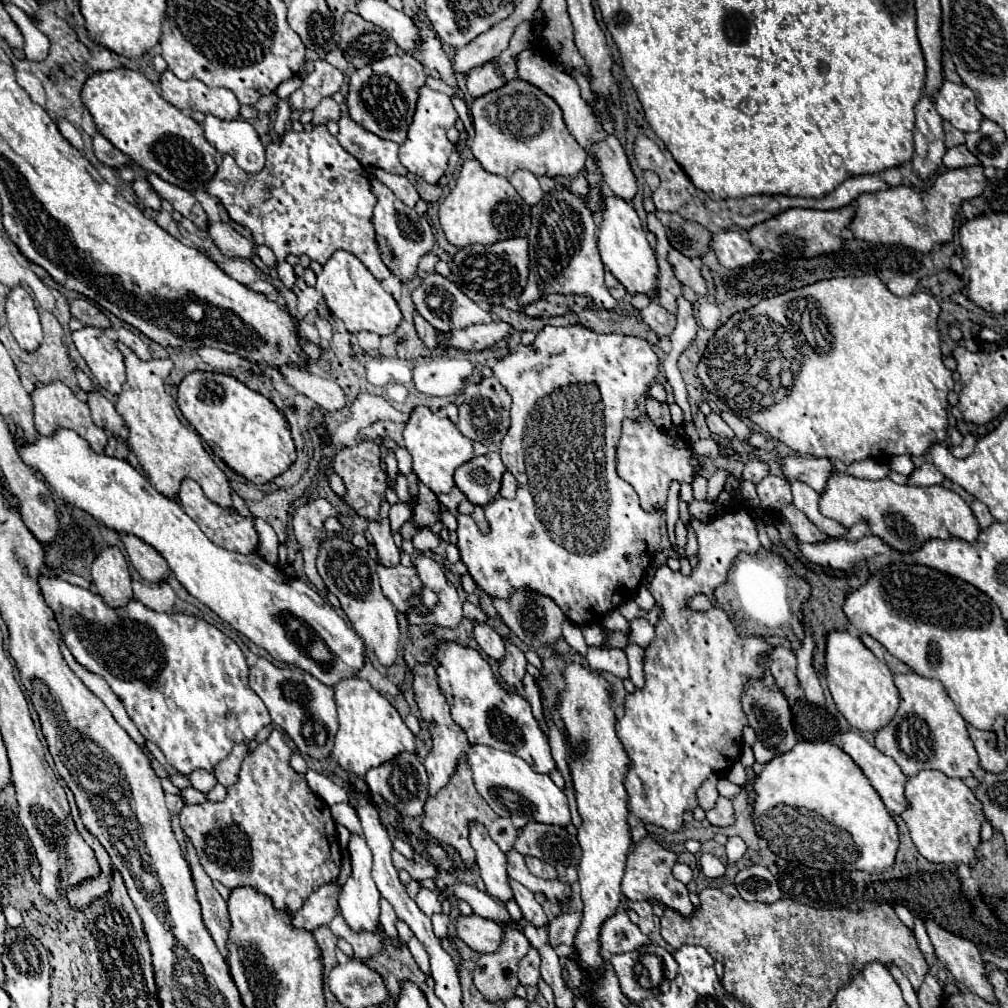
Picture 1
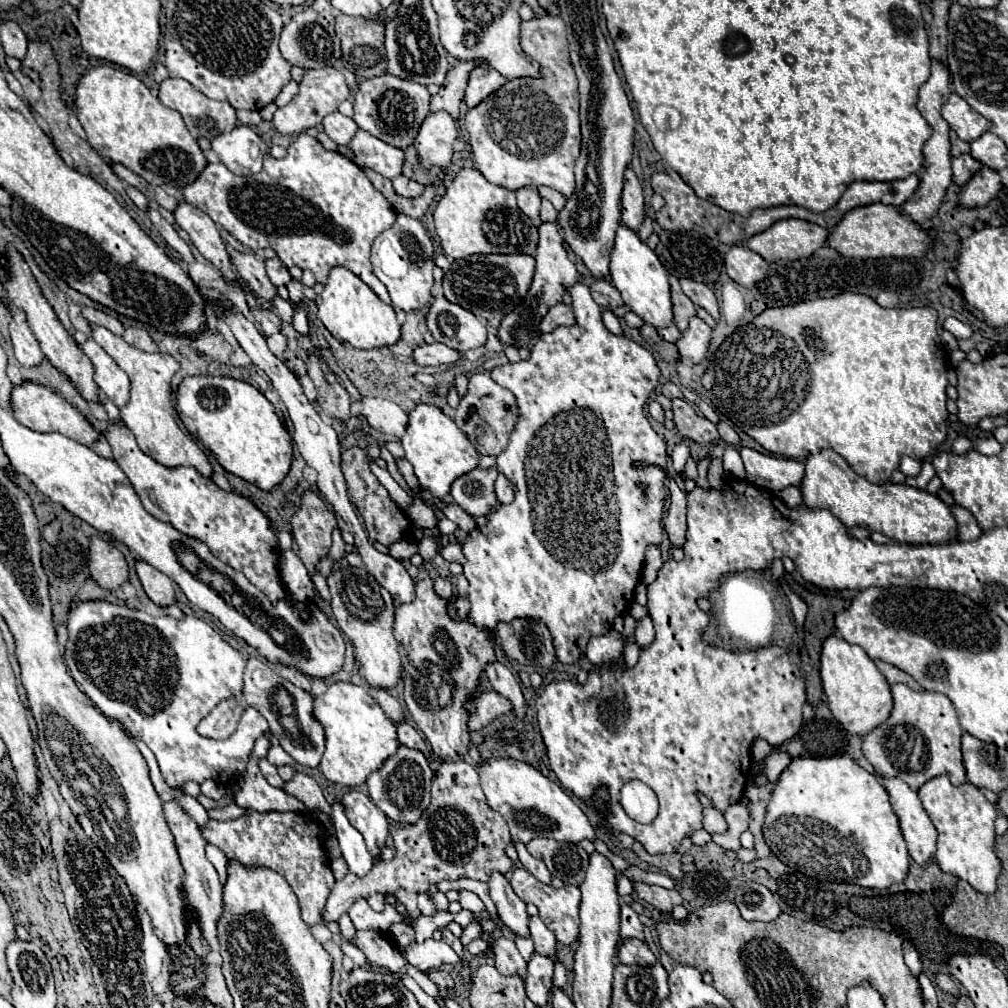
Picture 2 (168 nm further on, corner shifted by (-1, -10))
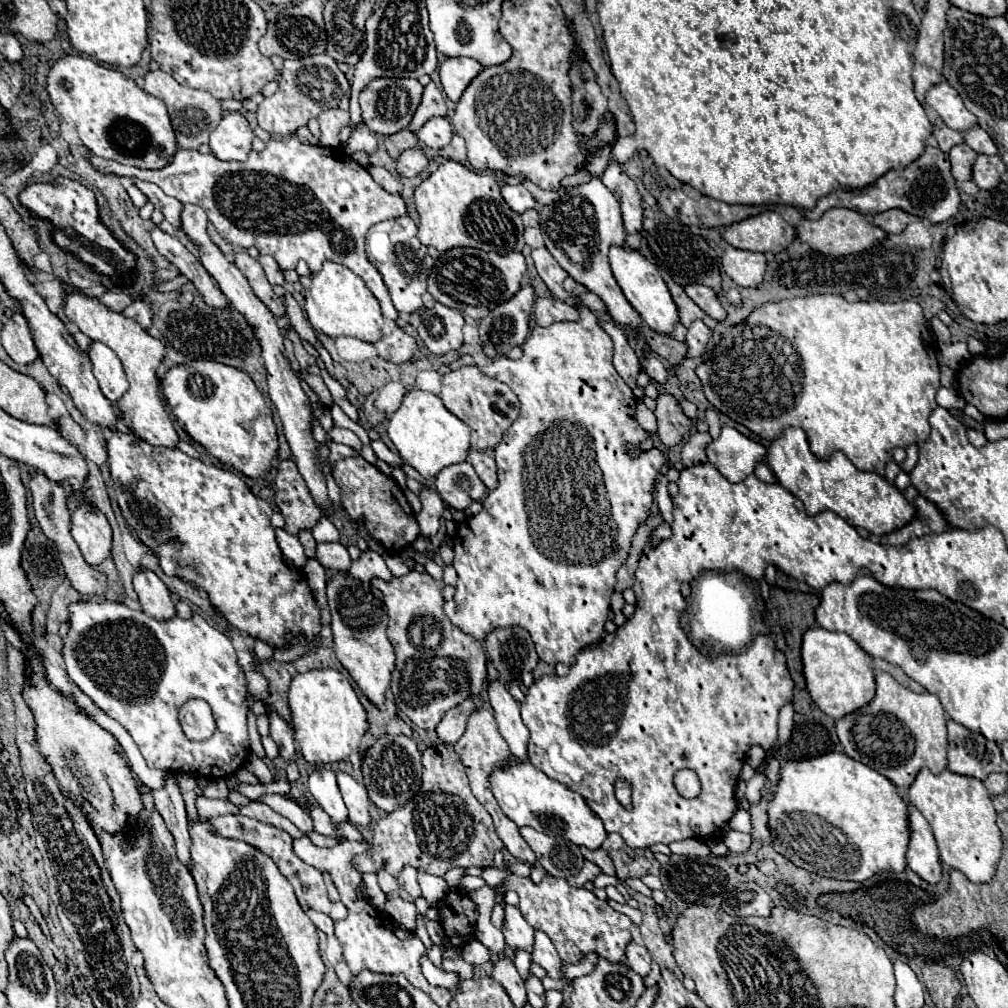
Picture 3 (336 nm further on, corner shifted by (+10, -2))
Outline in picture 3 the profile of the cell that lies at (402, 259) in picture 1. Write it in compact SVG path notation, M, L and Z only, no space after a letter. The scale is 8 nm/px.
M410 215L386 219L370 227L366 237L366 255L376 265L378 273L384 279L384 285L390 291L392 303L398 309L398 313L410 315L412 311L422 307L422 295L426 293L426 247L418 239L418 227L412 221Z

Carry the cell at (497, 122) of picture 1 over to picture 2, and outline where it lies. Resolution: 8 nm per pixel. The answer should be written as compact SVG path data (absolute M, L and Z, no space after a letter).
M549 13L521 21L519 41L523 51L529 53L531 59L537 59L541 75L511 79L491 93L489 99L467 111L465 127L469 131L469 145L473 147L475 169L479 169L489 183L511 191L549 185L569 197L575 189L573 167L579 155L581 131L577 77L569 59L565 23L561 15Z

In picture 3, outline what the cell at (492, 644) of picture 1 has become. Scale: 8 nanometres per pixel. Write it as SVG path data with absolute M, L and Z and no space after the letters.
M500 679L488 681L488 701L494 709L500 735L506 739L512 755L520 761L526 761L528 729L520 717L520 703L508 693L506 683Z

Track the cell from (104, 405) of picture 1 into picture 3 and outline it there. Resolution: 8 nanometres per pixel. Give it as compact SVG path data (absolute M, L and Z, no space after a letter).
M112 431L106 447L122 515L142 541L154 549L166 575L198 583L208 593L212 605L226 615L230 625L274 647L286 645L298 633L304 633L308 639L318 637L320 611L304 575L286 567L282 559L274 527L270 525L272 507L264 499L254 497L236 473L192 459L180 449L154 447L142 439L138 443L132 433L122 431Z

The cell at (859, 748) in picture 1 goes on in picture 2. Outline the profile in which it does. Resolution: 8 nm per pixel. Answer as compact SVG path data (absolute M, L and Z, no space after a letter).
M879 777L879 781L885 785L891 797L891 805L899 817L911 859L917 865L927 867L937 849L937 829L925 813L919 795L897 777Z

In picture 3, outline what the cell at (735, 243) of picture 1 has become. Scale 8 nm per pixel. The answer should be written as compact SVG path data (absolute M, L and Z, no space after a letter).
M726 245L722 253L722 267L742 287L756 287L764 279L766 257L762 253L736 249Z

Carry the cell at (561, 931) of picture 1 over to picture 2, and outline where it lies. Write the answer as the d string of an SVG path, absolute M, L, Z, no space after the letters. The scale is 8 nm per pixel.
M535 953L527 965L529 965L527 967L527 981L525 981L527 997L537 1007L545 1007L549 1003L549 991L553 987L551 977L553 977L553 965L555 965L555 961L549 959L549 957L543 957L539 953Z

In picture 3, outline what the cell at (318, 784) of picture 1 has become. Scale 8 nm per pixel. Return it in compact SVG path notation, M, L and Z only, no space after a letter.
M336 773L338 777L338 787L342 791L344 803L348 807L348 817L350 823L368 827L372 817L370 817L370 799L366 795L366 787L362 783L356 783L348 773Z

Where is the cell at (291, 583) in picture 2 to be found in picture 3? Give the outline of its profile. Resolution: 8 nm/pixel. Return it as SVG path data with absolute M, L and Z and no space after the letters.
M276 529L276 541L280 545L280 551L284 555L284 561L294 567L294 569L302 569L306 565L306 555L302 545L298 543L298 539L294 539L290 533L286 533L284 529Z

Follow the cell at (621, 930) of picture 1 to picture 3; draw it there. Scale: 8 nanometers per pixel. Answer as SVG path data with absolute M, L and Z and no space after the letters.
M630 941L626 945L626 965L630 965L638 975L646 977L650 973L650 963L652 963L652 959L650 959L650 953L646 947L636 945L634 941Z

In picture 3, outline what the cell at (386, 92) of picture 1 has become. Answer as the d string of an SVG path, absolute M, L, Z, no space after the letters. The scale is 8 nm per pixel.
M378 77L372 79L362 91L360 91L360 107L362 107L362 121L364 125L378 133L378 135L394 135L402 129L406 129L414 117L414 111L422 97L422 85L416 79L396 79L396 77Z

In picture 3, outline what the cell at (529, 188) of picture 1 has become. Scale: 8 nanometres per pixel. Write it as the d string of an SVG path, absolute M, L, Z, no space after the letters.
M504 185L502 197L516 213L524 213L524 211L536 207L534 197L528 193L528 189L524 185Z

